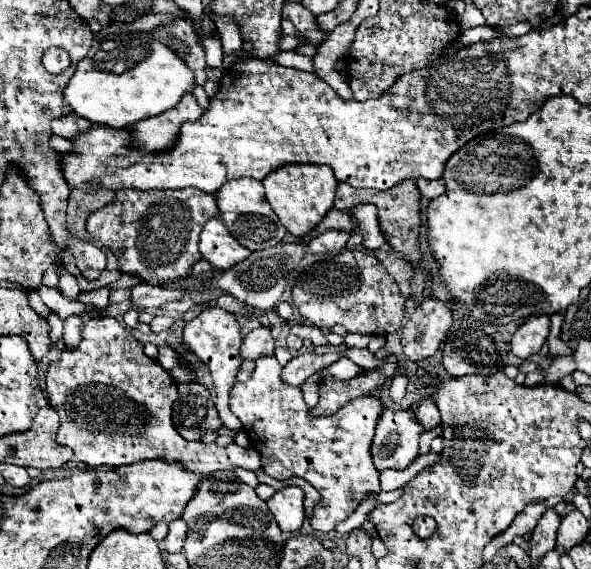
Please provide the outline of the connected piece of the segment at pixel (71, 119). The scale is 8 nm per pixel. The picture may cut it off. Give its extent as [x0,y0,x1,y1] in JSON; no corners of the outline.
[53,113,91,141]

